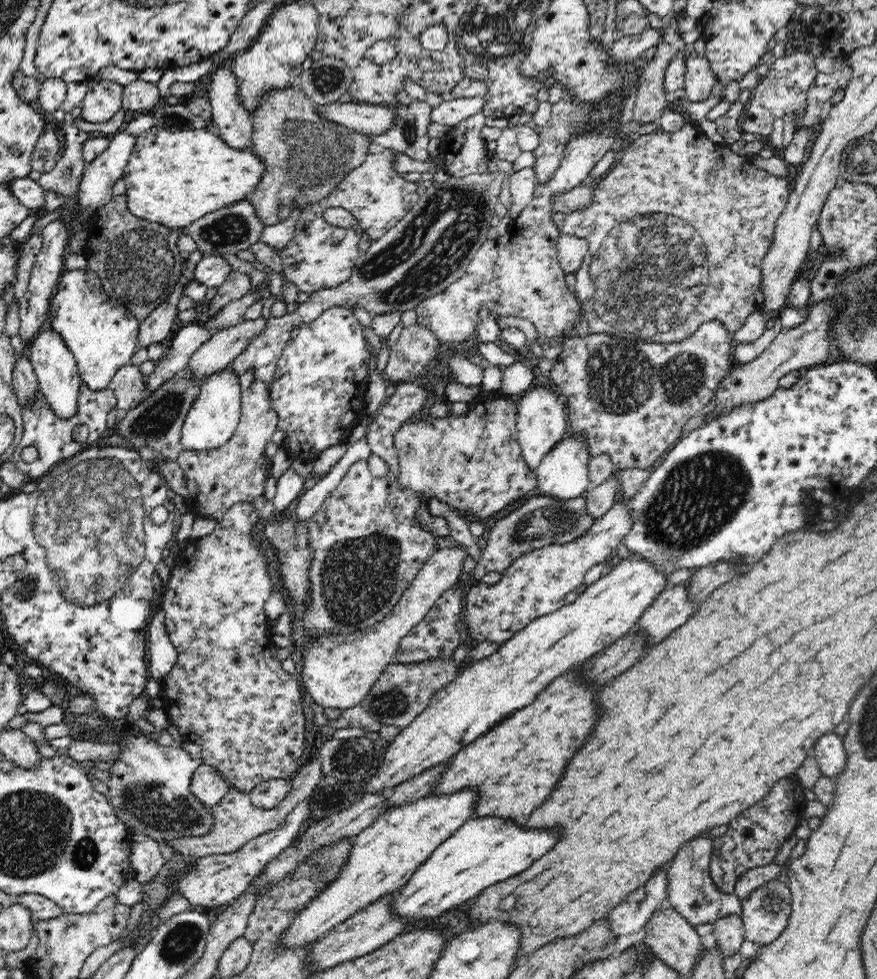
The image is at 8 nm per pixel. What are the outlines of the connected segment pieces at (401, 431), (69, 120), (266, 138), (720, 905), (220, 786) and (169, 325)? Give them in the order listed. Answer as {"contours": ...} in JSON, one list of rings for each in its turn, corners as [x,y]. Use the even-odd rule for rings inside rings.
{"contours":[[[[484,390],[470,403],[473,405],[464,414],[434,418],[427,412],[419,419],[399,426],[393,434],[399,460],[400,489],[418,493],[426,503],[431,498],[436,498],[468,522],[484,521],[493,514],[506,510],[508,506],[518,504],[523,497],[528,498],[528,493],[537,489],[537,475],[524,460],[517,441],[517,404],[514,400],[502,390]]],[[[66,113],[62,124],[58,127],[60,137],[62,139],[62,152],[56,166],[48,172],[42,173],[37,183],[45,190],[52,190],[60,196],[64,196],[66,204],[62,207],[69,206],[69,200],[77,193],[86,163],[84,162],[84,155],[82,155],[82,144],[87,141],[87,138],[94,134],[84,133],[78,130],[76,126],[75,118],[70,113]]],[[[296,85],[264,94],[264,98],[257,102],[250,114],[253,126],[251,138],[253,152],[265,165],[265,171],[249,200],[256,216],[266,227],[278,223],[278,209],[282,205],[290,208],[299,207],[302,210],[305,206],[323,199],[340,182],[345,173],[358,168],[369,154],[373,136],[360,134],[335,122],[324,120],[315,111],[314,105],[315,103],[309,101]]],[[[700,834],[684,842],[666,866],[667,869],[667,905],[678,911],[691,925],[713,923],[729,914],[741,916],[741,899],[728,895],[716,887],[712,881],[715,871],[712,869],[713,840]]],[[[200,764],[192,774],[190,790],[192,794],[209,808],[217,805],[229,790],[227,782],[222,776],[207,764]]],[[[182,273],[176,284],[173,286],[172,294],[168,296],[166,302],[160,303],[156,309],[150,313],[144,321],[139,323],[138,340],[142,347],[149,344],[162,343],[166,338],[170,338],[170,332],[175,328],[177,317],[177,304],[183,297],[183,287],[188,280]]]]}

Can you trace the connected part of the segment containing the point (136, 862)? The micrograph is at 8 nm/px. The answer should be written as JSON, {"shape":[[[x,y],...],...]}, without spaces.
{"shape":[[[143,834],[132,835],[131,844],[131,868],[135,873],[135,879],[142,884],[152,880],[161,866],[166,864],[159,843]]]}

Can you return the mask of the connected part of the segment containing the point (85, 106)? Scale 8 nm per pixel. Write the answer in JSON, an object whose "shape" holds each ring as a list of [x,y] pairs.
{"shape":[[[91,80],[87,86],[86,98],[80,104],[81,118],[94,124],[108,122],[121,108],[123,86],[110,80]]]}

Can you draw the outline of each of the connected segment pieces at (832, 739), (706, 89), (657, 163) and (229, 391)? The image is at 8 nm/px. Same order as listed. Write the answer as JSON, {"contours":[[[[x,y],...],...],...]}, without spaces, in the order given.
{"contours":[[[[833,732],[816,739],[812,754],[824,777],[838,776],[846,768],[846,762],[848,762],[842,736]]],[[[693,51],[682,54],[684,60],[686,78],[684,91],[686,99],[692,102],[702,102],[712,94],[712,88],[716,84],[716,78],[712,73],[712,67],[705,56],[700,56]]],[[[684,124],[676,132],[667,132],[663,129],[653,133],[640,135],[634,139],[630,146],[624,150],[622,160],[616,163],[604,176],[593,184],[593,201],[585,207],[580,207],[569,212],[558,224],[560,234],[570,234],[588,241],[590,254],[596,254],[600,248],[600,242],[606,238],[606,234],[620,222],[626,222],[634,218],[636,214],[646,212],[662,212],[670,216],[678,216],[688,220],[702,237],[706,246],[704,256],[707,256],[708,284],[703,290],[703,296],[696,308],[674,328],[668,332],[656,332],[644,334],[646,330],[638,334],[630,334],[626,330],[618,330],[606,320],[602,320],[594,310],[594,296],[598,286],[592,282],[592,276],[588,272],[590,260],[583,260],[578,270],[575,270],[575,296],[581,305],[582,315],[586,317],[589,333],[602,334],[628,334],[628,338],[640,338],[640,342],[671,343],[680,342],[690,338],[700,325],[712,320],[719,320],[725,329],[735,333],[744,326],[746,319],[756,311],[759,304],[764,302],[761,294],[760,275],[762,259],[768,252],[772,242],[776,219],[782,214],[787,205],[790,194],[790,184],[786,177],[778,177],[756,168],[750,156],[738,156],[725,144],[716,144],[708,139],[701,130]]],[[[231,366],[205,377],[200,385],[200,394],[187,410],[181,428],[180,444],[184,450],[218,449],[233,435],[241,419],[241,391],[239,376]]]]}

